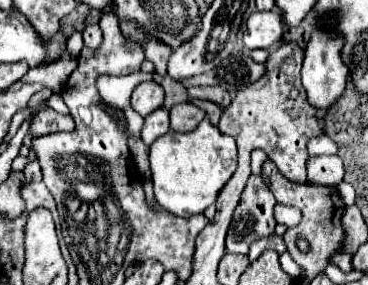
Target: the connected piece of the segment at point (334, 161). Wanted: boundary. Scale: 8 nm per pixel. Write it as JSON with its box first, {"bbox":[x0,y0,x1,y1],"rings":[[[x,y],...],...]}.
{"bbox":[306,156,344,188],"rings":[[[314,156],[306,162],[308,182],[336,188],[344,178],[344,164],[340,156]]]}

